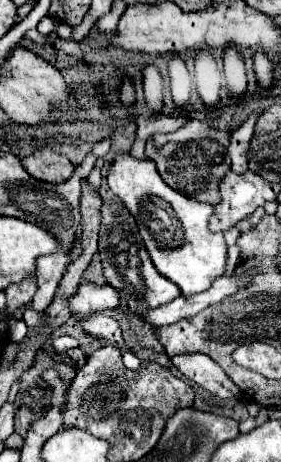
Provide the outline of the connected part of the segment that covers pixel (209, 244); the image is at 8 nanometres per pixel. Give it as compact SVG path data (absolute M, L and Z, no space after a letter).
M116 153L108 173L108 187L124 201L136 219L140 237L158 273L176 283L184 297L202 293L216 277L224 275L228 261L224 233L214 233L208 229L214 205L192 201L176 193L162 181L152 159L140 161L130 153Z

